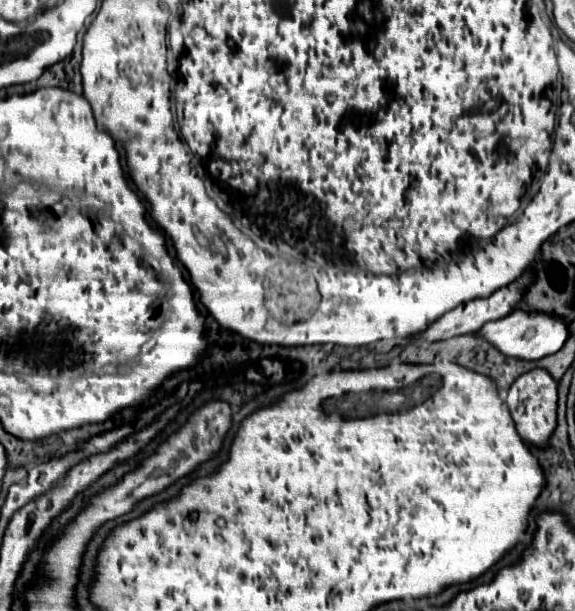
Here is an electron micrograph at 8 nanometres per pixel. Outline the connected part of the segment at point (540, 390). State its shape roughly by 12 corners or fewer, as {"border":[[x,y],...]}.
{"border":[[544,368],[518,376],[506,404],[518,434],[546,446],[558,382]]}

